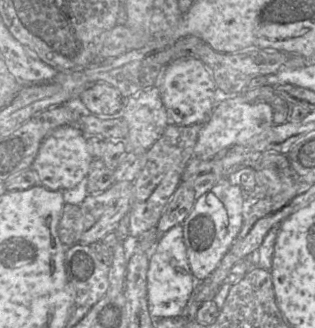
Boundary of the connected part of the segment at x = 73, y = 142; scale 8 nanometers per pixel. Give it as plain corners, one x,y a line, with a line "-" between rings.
67,124
55,128
42,141
31,168
37,173
41,185
53,191
65,191
87,178
92,161
85,134
78,125

